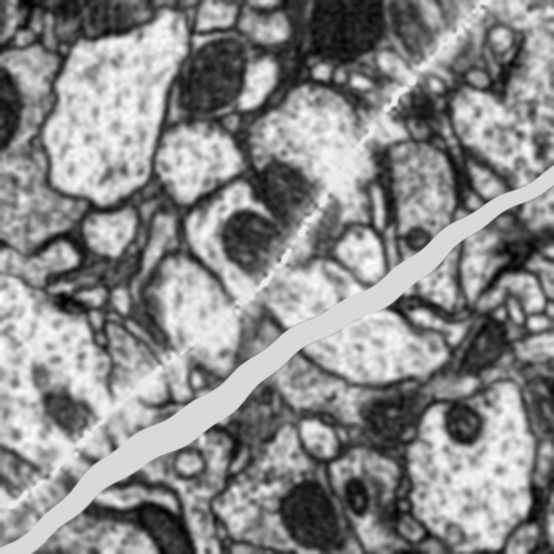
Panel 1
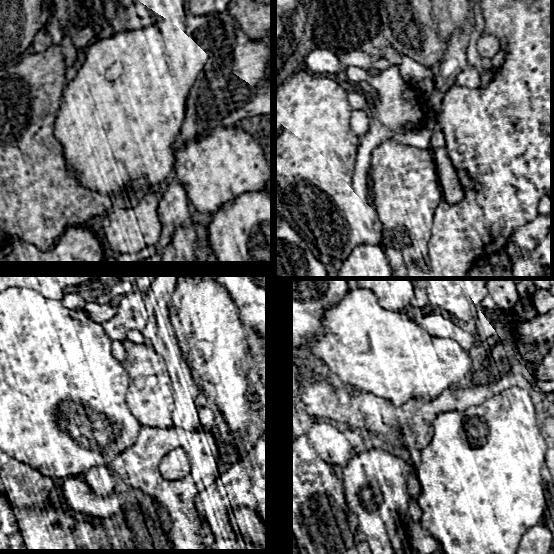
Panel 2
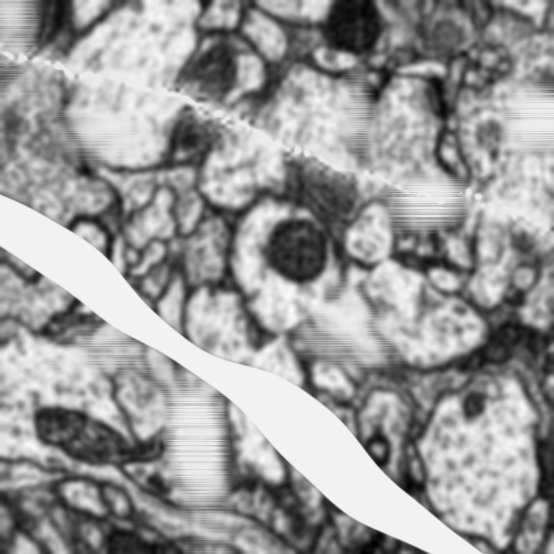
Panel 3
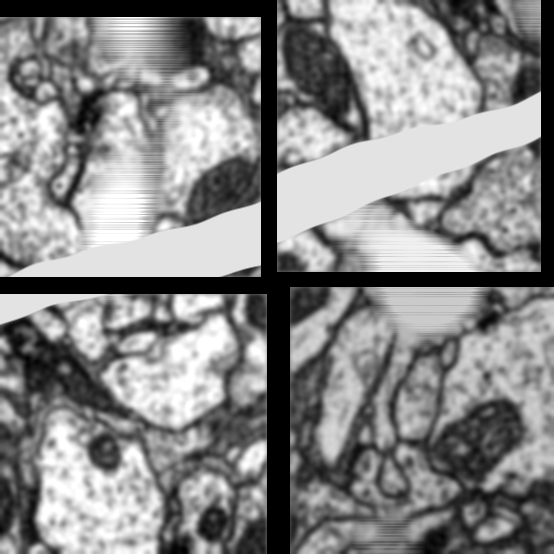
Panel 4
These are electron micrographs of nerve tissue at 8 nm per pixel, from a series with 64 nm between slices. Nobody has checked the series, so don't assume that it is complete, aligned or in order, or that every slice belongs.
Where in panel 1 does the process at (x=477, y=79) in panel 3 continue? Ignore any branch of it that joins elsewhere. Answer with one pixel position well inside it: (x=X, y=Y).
(x=480, y=78)

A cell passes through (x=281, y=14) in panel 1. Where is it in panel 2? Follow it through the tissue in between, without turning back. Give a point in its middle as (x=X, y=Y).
(x=257, y=19)

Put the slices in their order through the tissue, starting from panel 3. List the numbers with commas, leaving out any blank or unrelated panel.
3, 4, 2, 1

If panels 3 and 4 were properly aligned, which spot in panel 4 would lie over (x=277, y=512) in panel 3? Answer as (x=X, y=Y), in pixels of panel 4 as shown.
(x=299, y=517)

